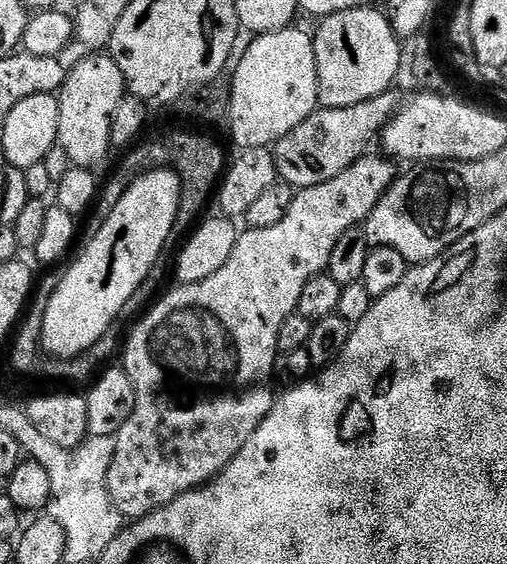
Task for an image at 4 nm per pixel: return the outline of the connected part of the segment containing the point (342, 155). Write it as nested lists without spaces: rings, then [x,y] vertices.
[[[392,93],[374,97],[349,107],[325,107],[312,112],[306,121],[298,124],[286,137],[274,144],[276,157],[276,174],[292,186],[292,189],[303,189],[322,185],[338,173],[350,169],[359,159],[363,159],[372,138],[379,136],[388,120],[396,114],[398,102]]]

